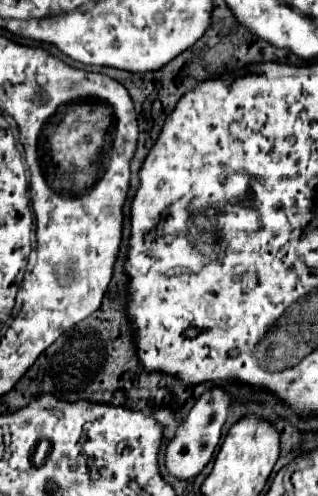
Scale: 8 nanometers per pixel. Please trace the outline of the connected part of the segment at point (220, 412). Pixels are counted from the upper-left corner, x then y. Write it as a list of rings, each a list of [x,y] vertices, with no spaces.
[[[224,386],[208,388],[196,400],[188,418],[176,430],[174,438],[166,446],[166,466],[168,466],[170,474],[174,474],[178,478],[194,478],[208,464],[208,460],[212,458],[212,454],[220,442],[220,432],[222,432],[222,426],[226,422],[228,408],[230,408],[230,394]]]

